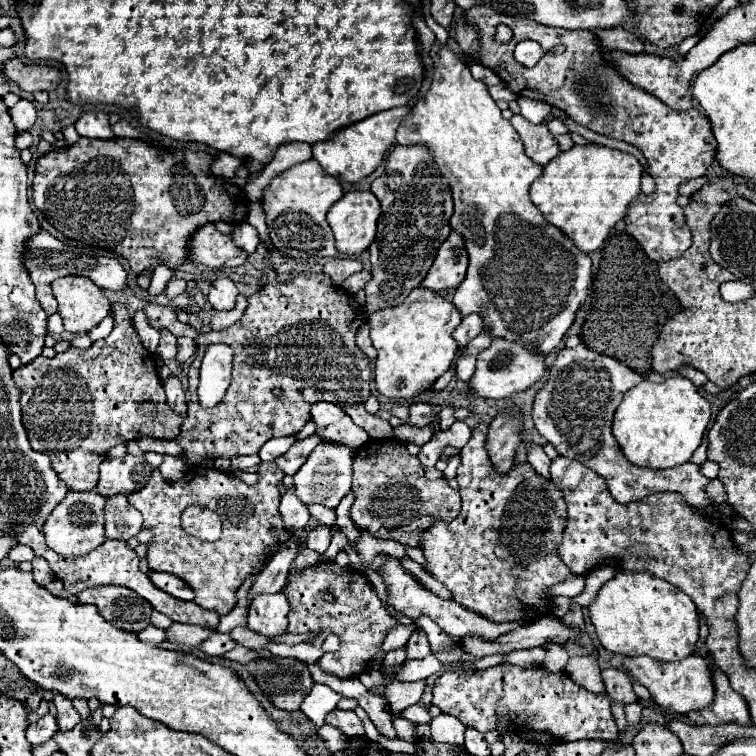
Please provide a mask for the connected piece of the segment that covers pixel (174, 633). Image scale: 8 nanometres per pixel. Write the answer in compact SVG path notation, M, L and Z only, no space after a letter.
M172 624L166 630L166 638L170 642L178 642L190 648L200 646L208 636L212 636L216 630L214 628L206 628L206 626L196 626L196 624Z

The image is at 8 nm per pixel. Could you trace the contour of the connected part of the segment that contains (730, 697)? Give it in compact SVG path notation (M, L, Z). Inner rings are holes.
M714 668L714 686L716 686L716 698L714 704L710 704L710 708L704 708L702 712L690 712L688 718L698 724L710 724L710 726L718 726L718 724L742 724L742 726L750 726L750 712L746 706L746 700L742 700L742 696L738 696L738 692L734 692L730 688L728 676L720 670Z

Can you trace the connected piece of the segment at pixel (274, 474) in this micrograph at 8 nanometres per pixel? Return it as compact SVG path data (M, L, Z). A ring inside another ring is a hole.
M260 462L260 480L254 486L244 484L234 475L214 468L189 467L184 478L178 482L166 482L158 470L152 472L148 484L128 494L128 502L142 512L144 528L154 530L154 538L148 548L150 570L168 572L182 578L196 594L196 604L208 610L216 610L220 616L228 614L236 604L236 590L248 574L262 566L266 550L274 550L280 538L272 538L270 528L282 530L280 504L280 482L284 472L272 462ZM193 473L193 474L191 474ZM188 506L204 506L216 510L222 520L222 536L216 542L202 542L186 534L180 526L180 516Z

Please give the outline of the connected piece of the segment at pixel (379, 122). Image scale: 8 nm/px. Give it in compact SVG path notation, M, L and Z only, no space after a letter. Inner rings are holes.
M400 106L400 108L392 108L392 110L384 110L378 112L374 116L368 116L356 124L350 124L346 128L340 128L338 132L334 132L334 136L330 136L324 142L316 142L312 146L314 158L320 162L320 166L334 178L338 180L346 180L346 182L358 182L366 176L370 176L378 164L382 162L384 152L394 144L394 136L396 136L396 128L400 124L400 120L412 110L412 106Z

